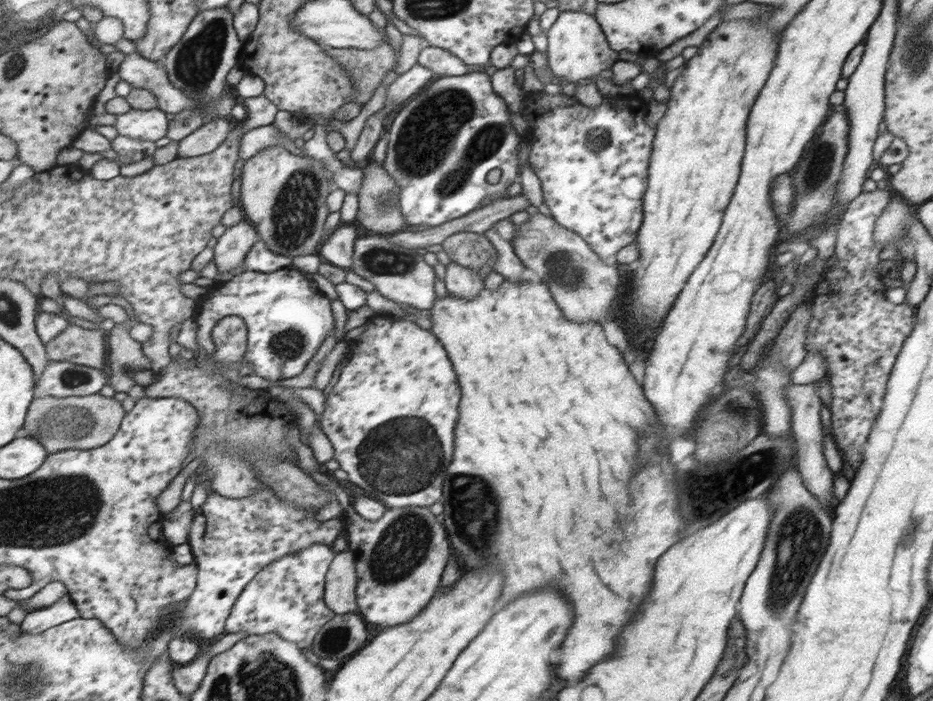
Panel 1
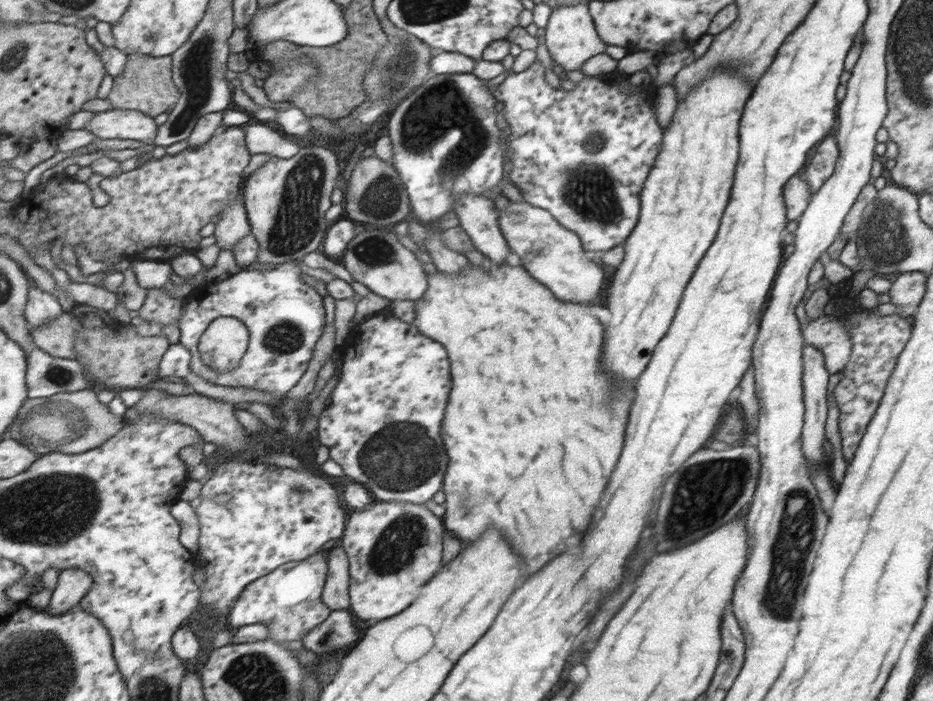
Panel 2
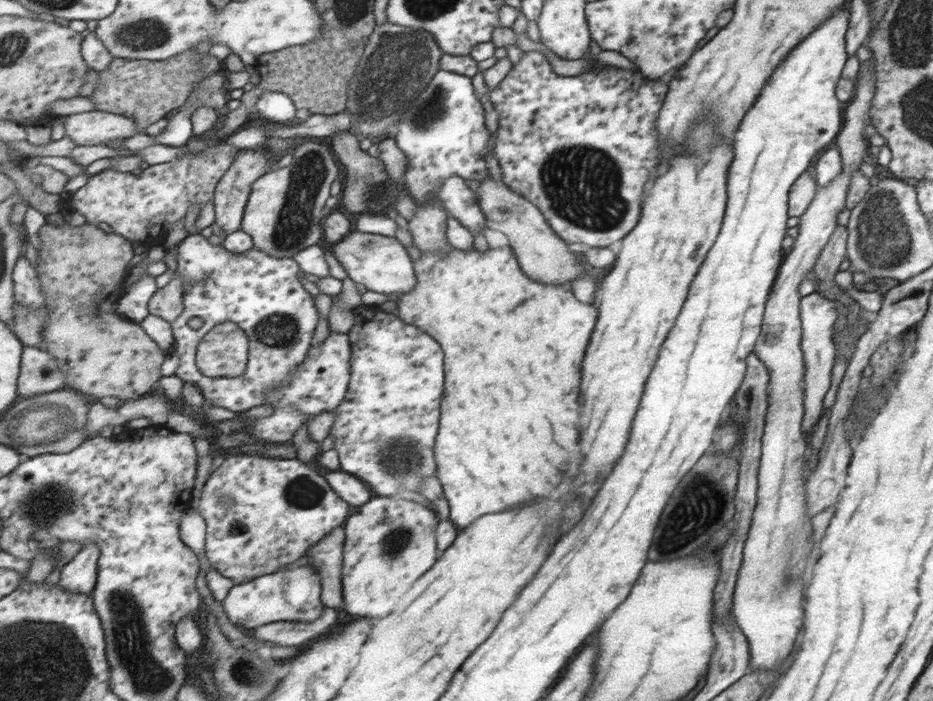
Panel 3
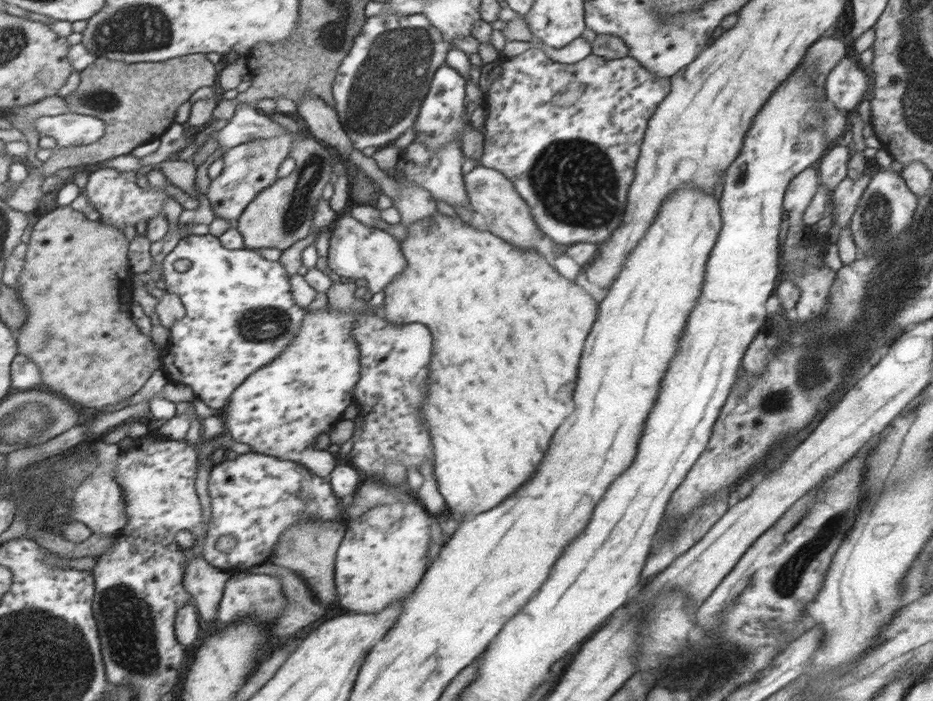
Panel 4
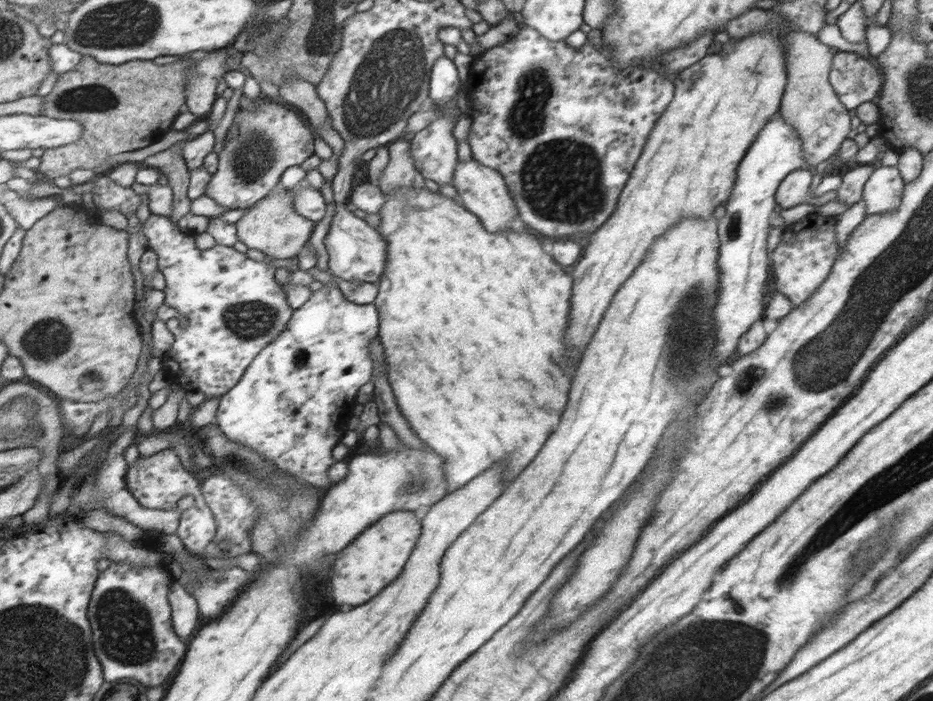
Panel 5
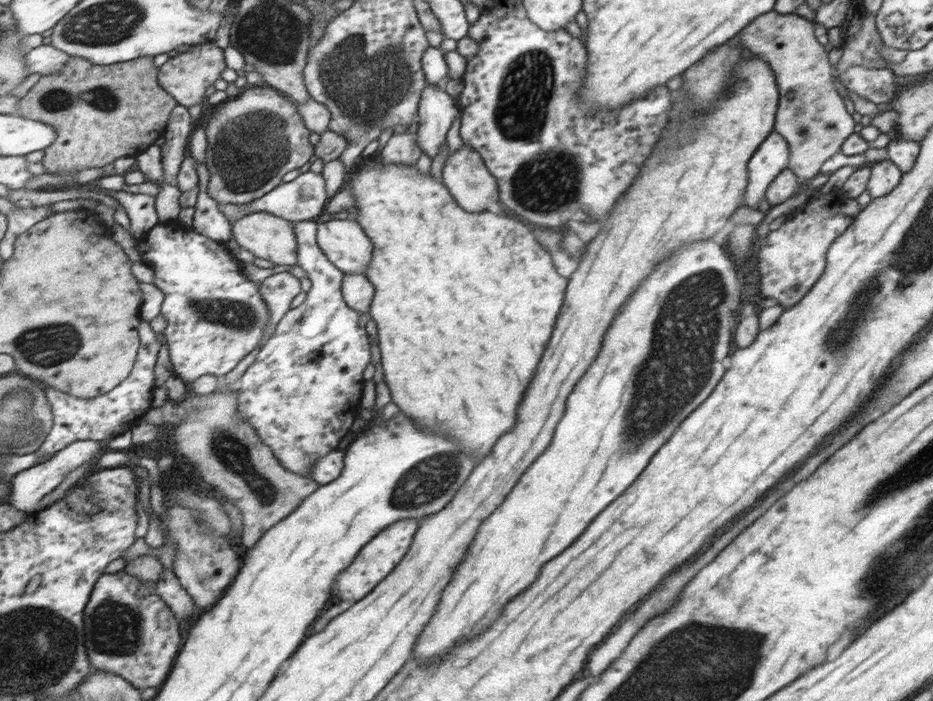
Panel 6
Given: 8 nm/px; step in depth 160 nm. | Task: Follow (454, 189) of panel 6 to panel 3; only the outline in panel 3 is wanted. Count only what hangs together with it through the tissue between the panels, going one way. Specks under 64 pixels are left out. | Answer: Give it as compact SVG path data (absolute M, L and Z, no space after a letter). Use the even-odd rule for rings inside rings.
M491 176L479 182L476 197L479 209L485 217L486 227L506 235L508 246L515 253L520 268L528 276L533 276L533 280L541 280L547 285L563 286L563 282L569 282L583 272L575 256L567 252L565 241L556 235L544 214L525 197L512 192L502 183L495 182Z

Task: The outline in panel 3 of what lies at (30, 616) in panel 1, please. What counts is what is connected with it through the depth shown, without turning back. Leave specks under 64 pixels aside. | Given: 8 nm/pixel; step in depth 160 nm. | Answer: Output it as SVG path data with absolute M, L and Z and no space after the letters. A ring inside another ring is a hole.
M87 543L63 566L59 583L76 593L91 594L98 581L98 560L101 549L98 544Z

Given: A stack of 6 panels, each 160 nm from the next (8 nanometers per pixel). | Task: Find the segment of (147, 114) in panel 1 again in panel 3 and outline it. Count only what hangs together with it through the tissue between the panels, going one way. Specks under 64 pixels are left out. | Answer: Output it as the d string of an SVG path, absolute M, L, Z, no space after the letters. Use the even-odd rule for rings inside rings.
M97 109L65 117L64 132L79 146L102 145L139 134L136 132L136 120L131 116Z

